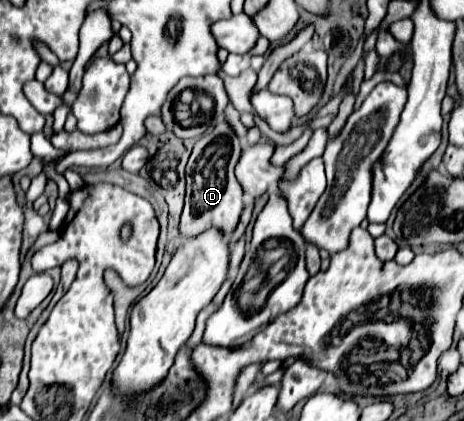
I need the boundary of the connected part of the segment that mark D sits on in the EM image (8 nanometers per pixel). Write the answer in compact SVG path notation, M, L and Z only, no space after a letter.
M219 122L209 134L201 136L195 142L195 148L187 162L187 194L185 208L179 220L179 236L183 240L195 238L197 234L203 234L209 228L217 228L225 236L235 230L243 210L243 190L233 172L239 156L239 138L225 122Z

